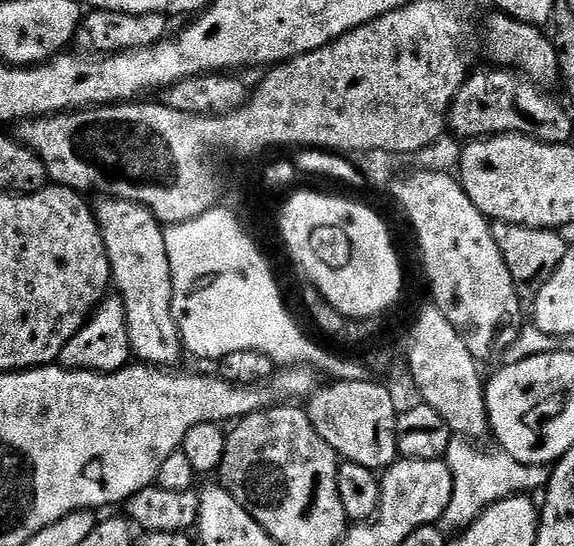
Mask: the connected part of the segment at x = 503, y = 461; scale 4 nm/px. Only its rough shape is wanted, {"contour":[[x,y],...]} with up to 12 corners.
{"contour":[[451,436],[452,498],[443,530],[541,492],[552,469]]}

